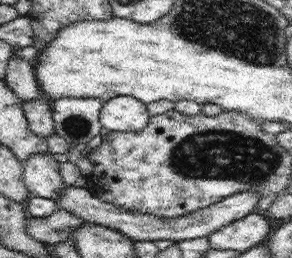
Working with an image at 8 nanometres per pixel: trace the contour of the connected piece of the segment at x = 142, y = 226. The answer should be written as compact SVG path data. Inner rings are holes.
M67 186L63 191L60 191L58 207L65 211L73 212L79 219L83 219L86 224L93 223L95 225L109 227L110 229L119 231L137 241L157 241L158 239L172 239L178 242L184 239L195 239L196 237L205 237L219 231L221 227L229 225L246 215L249 215L257 206L259 201L258 195L253 190L240 191L233 195L228 195L217 203L212 203L207 207L202 207L197 211L186 213L181 217L157 217L147 213L139 213L117 207L112 203L102 201L93 196L87 188Z

